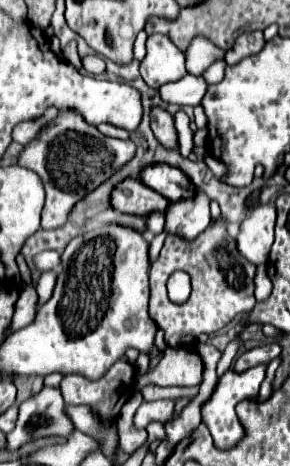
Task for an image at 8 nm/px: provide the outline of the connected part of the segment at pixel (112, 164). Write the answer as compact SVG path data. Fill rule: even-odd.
M60 111L56 121L52 121L30 145L24 147L18 165L32 169L44 181L46 203L42 211L42 229L62 227L68 219L68 211L76 199L82 199L92 187L98 187L114 171L118 171L136 153L136 145L126 139L110 139L102 135L94 125L86 123L74 111Z

